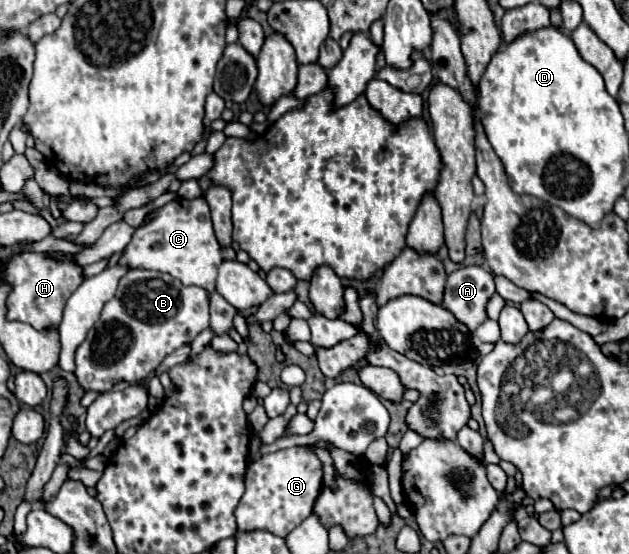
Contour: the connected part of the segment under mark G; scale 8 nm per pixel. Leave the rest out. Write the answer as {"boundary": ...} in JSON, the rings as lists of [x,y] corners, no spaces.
{"boundary":[[[305,446],[285,448],[271,454],[263,454],[259,460],[253,460],[245,474],[245,494],[239,500],[239,506],[235,508],[235,520],[239,532],[251,532],[251,530],[267,530],[275,536],[285,538],[293,528],[297,528],[313,510],[313,500],[317,498],[317,492],[323,484],[323,470],[321,460],[309,452]]]}

